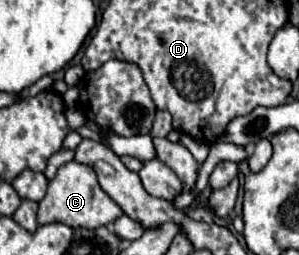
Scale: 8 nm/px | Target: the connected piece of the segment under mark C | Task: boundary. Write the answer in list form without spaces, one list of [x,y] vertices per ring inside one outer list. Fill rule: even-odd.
[[[71,160],[65,166],[61,166],[57,176],[49,182],[47,194],[39,202],[37,222],[39,224],[61,222],[61,224],[67,224],[71,228],[97,230],[99,226],[113,224],[121,214],[123,214],[123,210],[101,190],[97,176],[95,176],[95,170],[91,166],[85,166],[85,164]]]

